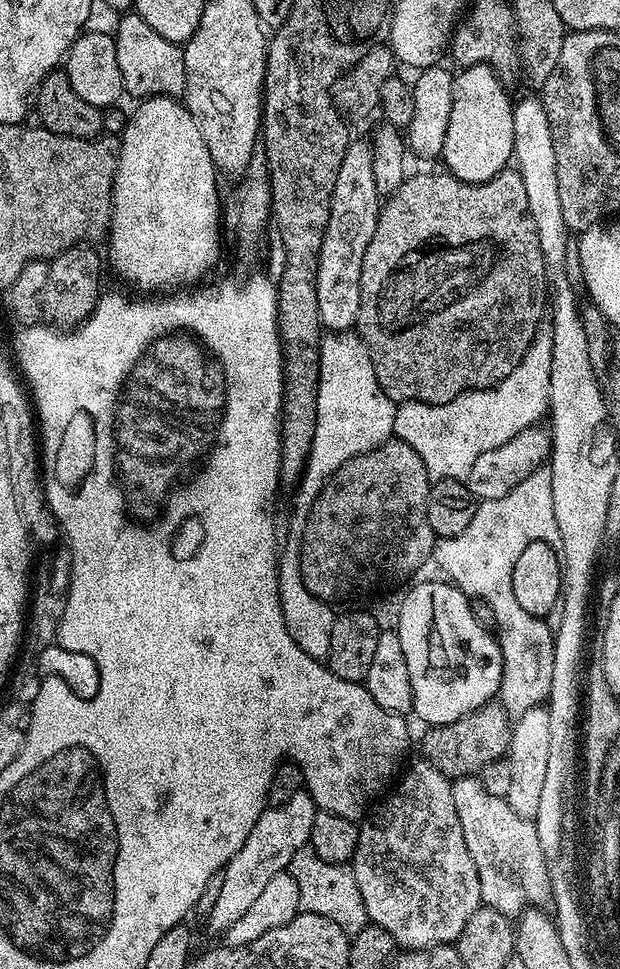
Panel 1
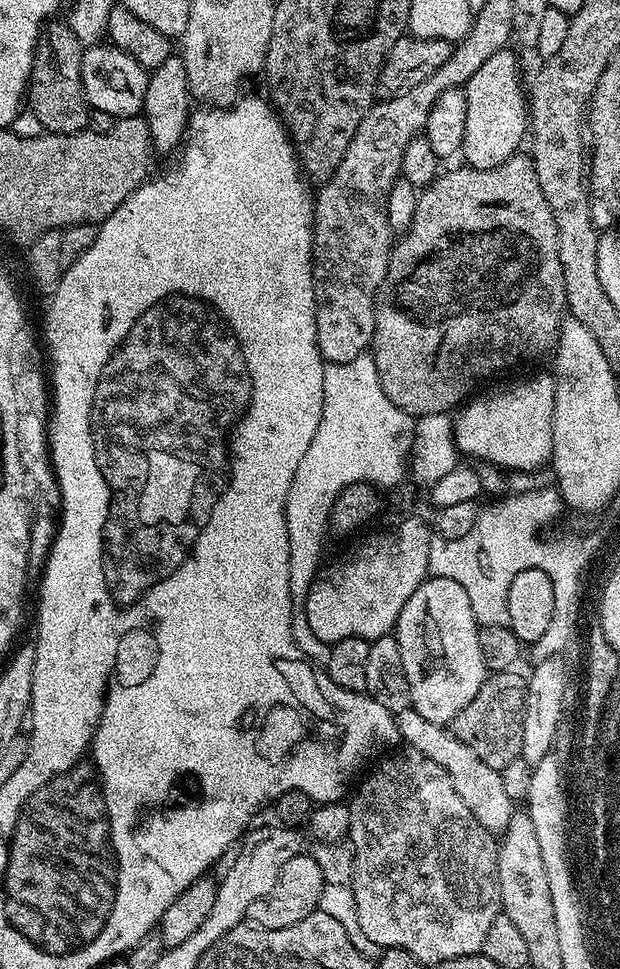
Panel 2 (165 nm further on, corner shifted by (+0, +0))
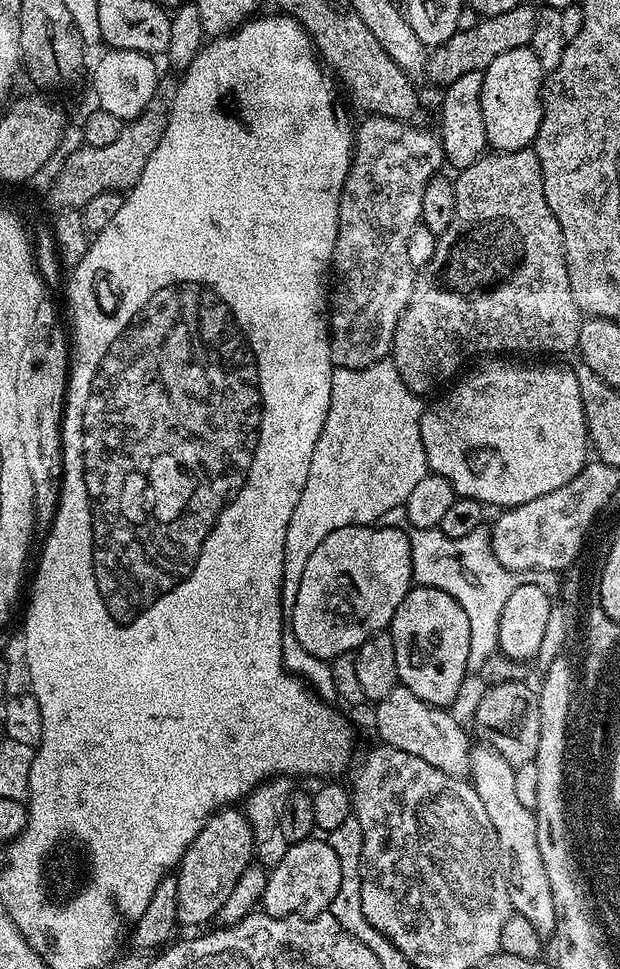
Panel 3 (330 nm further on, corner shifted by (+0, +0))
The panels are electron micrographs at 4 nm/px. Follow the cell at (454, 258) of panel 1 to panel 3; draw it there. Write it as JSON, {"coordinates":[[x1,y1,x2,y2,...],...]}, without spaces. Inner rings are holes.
{"coordinates":[[531,147,513,152,493,151,491,154,481,156,479,160,475,160,472,165,463,169,457,176,460,177,455,177,454,180,456,186,454,218,451,219,450,226,446,226,446,230,437,235,433,257,424,268,415,273,410,302,396,327,390,353,392,363,398,366,398,374,402,374,402,382,406,382,408,389,417,394,432,392,439,384,447,385,457,375,455,372,471,356,476,356,479,352,568,352,571,348,573,351,580,343,582,313,580,307,574,302,574,294,570,290,562,234,558,222,546,202,542,166,538,162,535,151]]}

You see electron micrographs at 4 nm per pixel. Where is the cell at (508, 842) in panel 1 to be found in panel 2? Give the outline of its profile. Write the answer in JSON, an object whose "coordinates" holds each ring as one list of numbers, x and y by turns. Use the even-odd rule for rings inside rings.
{"coordinates":[[411,707,396,716,396,725,401,741,407,747,426,754,426,758,438,762,438,766,442,766,442,770,450,774,454,790,458,790,462,802,470,806,474,818,478,818,478,822,482,822,486,830,493,834,502,834,506,830,514,811,514,802,503,790,501,769,486,766,486,762,482,762,482,758,478,758,478,754,474,754,474,750,470,750,470,746,466,746,466,742,457,738,445,725,426,722,426,718,422,718,422,714]]}

